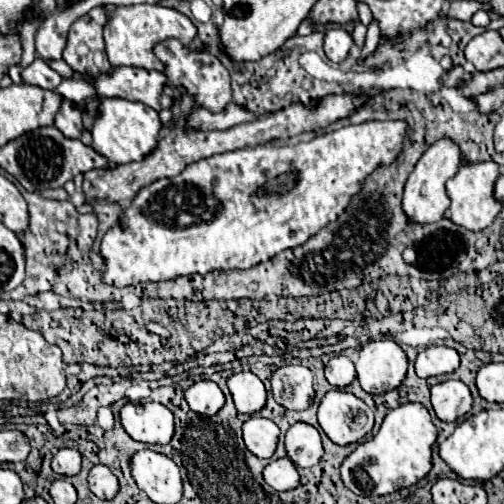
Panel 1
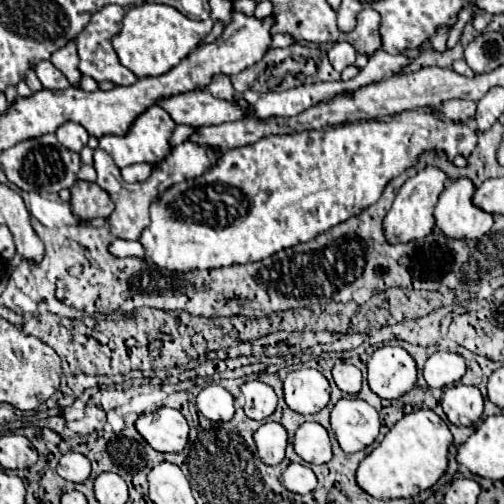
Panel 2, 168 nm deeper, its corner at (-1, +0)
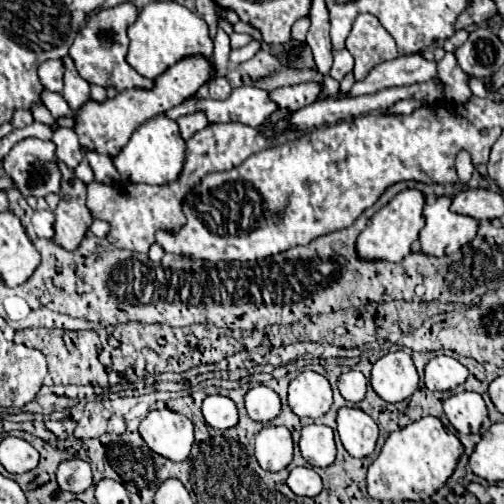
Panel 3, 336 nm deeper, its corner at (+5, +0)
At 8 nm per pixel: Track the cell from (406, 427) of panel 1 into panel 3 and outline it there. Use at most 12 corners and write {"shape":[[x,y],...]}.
{"shape":[[437,417],[391,433],[367,473],[377,501],[421,501],[463,443]]}

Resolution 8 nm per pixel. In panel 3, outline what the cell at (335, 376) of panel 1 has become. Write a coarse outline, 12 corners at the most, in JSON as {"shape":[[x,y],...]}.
{"shape":[[361,371],[339,377],[341,395],[359,403],[367,393],[367,379]]}

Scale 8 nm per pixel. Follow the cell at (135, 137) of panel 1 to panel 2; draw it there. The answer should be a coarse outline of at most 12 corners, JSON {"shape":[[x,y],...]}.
{"shape":[[151,105],[125,135],[103,135],[119,169],[169,155],[175,121]]}

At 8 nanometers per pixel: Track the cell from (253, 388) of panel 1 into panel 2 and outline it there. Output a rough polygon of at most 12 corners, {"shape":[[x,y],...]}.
{"shape":[[261,381],[241,385],[243,411],[263,421],[277,407],[275,391]]}

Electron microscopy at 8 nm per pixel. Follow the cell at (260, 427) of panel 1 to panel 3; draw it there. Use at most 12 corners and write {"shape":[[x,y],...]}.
{"shape":[[263,427],[255,457],[271,473],[293,459],[287,427]]}

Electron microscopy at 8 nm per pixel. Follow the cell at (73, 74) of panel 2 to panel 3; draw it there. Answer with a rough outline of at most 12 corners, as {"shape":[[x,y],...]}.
{"shape":[[63,57],[63,97],[73,111],[89,103],[91,89],[77,73],[73,59]]}

